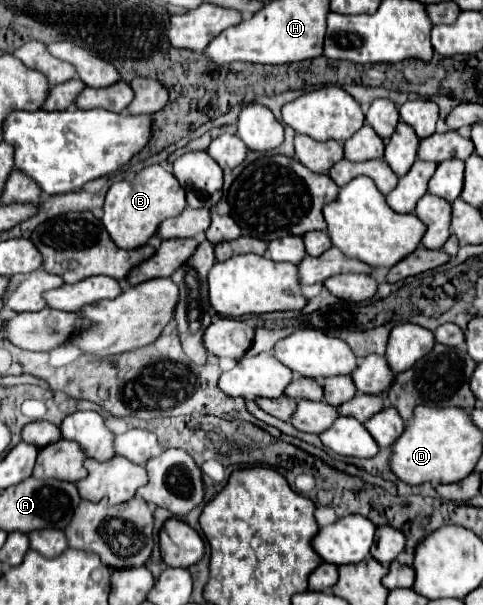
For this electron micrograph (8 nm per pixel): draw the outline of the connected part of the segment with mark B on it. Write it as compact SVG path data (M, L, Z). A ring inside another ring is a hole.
M153 164L137 172L131 180L119 180L111 184L105 196L105 214L101 222L115 244L119 244L121 248L135 248L139 244L145 244L157 232L159 222L177 216L179 212L183 212L185 206L185 192L175 176L167 172L161 164Z

